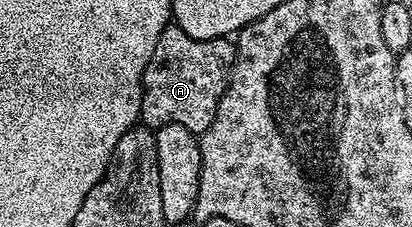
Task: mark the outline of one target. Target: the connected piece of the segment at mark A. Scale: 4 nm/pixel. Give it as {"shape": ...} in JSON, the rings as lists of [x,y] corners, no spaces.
{"shape":[[[176,23],[165,26],[155,43],[155,51],[151,51],[151,59],[143,71],[141,80],[141,115],[140,120],[146,126],[157,127],[179,123],[179,127],[187,127],[187,131],[195,134],[206,133],[215,119],[215,111],[219,107],[219,99],[229,86],[229,75],[233,71],[235,45],[229,37],[216,37],[200,41],[191,39]]]}

